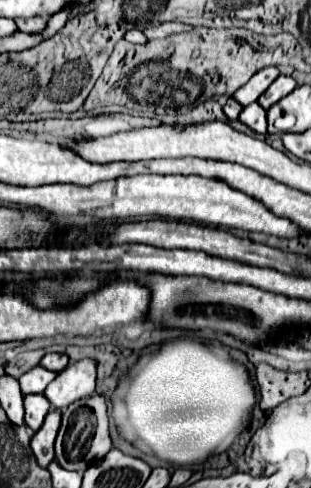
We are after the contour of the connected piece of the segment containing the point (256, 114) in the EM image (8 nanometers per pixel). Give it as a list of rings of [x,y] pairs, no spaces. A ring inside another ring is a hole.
[[[252,103],[252,105],[246,105],[238,117],[244,125],[248,125],[254,133],[260,133],[264,135],[266,133],[266,111],[258,105],[258,103]]]

